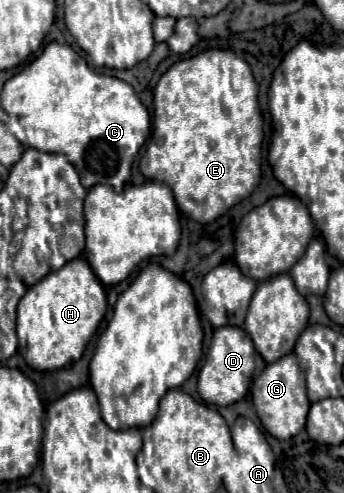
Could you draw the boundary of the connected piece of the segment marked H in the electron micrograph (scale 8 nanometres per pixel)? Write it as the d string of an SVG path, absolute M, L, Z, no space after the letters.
M84 259L68 261L60 271L52 271L40 283L28 287L17 307L16 333L20 353L38 371L72 367L84 353L88 341L98 331L106 313L106 293Z

